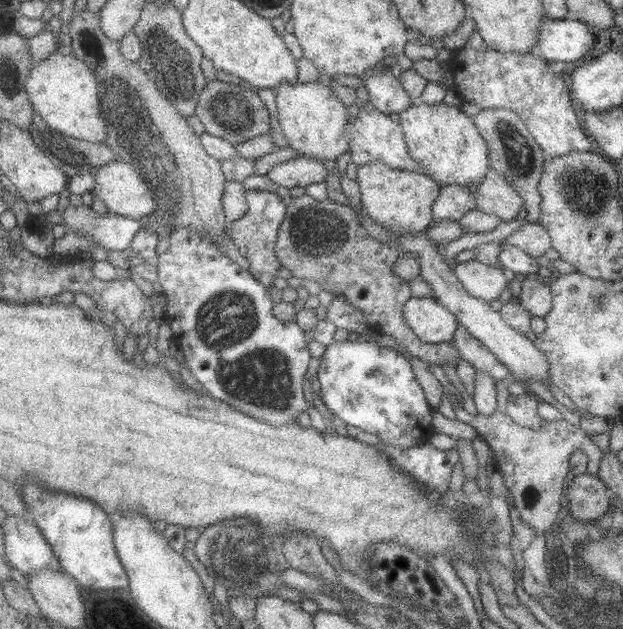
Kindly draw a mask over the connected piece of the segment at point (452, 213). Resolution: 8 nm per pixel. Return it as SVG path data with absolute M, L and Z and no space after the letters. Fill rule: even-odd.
M447 184L434 205L434 221L461 221L467 213L475 209L474 192L471 187Z

